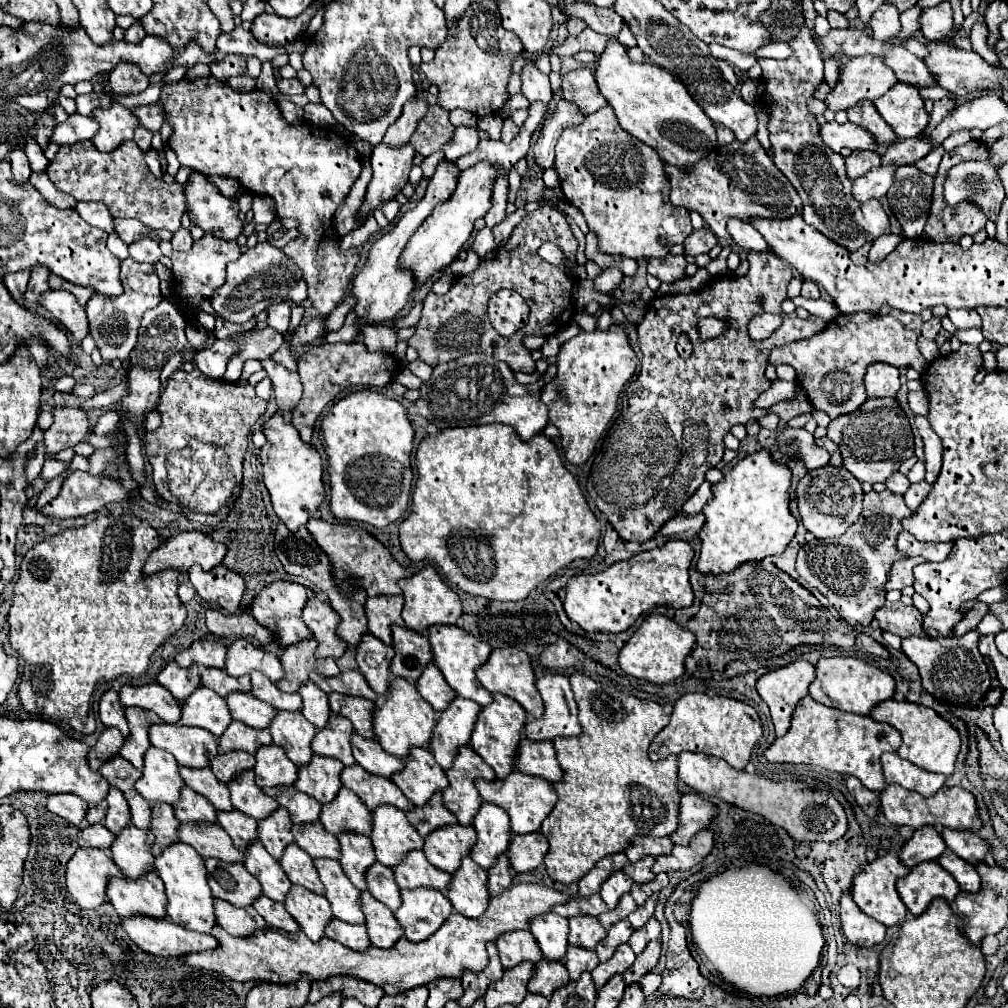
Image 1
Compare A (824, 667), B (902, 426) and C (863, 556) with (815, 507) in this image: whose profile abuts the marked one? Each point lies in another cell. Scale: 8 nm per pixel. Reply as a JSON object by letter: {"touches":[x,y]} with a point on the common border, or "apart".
{"A":"apart","B":{"touches":[851,474]},"C":{"touches":[849,526]}}

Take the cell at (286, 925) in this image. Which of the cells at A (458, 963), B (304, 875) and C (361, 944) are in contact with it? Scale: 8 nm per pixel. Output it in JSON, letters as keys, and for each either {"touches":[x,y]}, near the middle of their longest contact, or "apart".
{"A":{"touches":[283,931]},"B":"apart","C":"apart"}

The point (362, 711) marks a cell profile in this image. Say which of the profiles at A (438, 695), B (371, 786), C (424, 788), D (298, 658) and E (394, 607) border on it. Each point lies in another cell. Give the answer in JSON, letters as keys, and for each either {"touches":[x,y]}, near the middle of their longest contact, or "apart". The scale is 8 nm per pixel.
{"A":"apart","B":"apart","C":"apart","D":"apart","E":"apart"}

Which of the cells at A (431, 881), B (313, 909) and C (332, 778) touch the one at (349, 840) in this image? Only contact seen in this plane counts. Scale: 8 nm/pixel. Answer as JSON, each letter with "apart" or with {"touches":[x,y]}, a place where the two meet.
{"A":"apart","B":"apart","C":"apart"}

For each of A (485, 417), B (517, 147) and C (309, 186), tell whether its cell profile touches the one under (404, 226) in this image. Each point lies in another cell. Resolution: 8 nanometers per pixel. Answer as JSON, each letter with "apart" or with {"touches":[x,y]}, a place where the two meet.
{"A":"apart","B":{"touches":[454,167]},"C":{"touches":[350,282]}}

